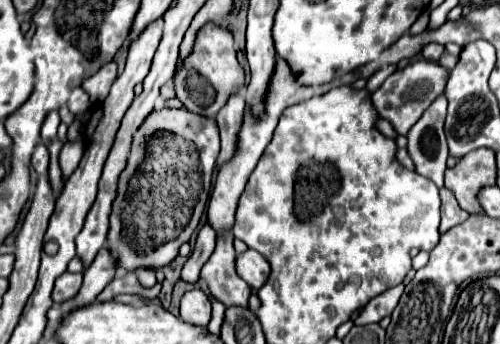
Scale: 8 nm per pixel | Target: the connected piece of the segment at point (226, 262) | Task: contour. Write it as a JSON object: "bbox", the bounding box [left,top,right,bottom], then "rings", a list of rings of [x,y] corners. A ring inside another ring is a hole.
{"bbox":[200,233,250,307],"rings":[[[228,233],[216,241],[216,249],[210,257],[210,261],[204,265],[200,279],[206,281],[212,295],[220,299],[226,307],[230,305],[244,305],[250,297],[250,285],[240,279],[234,271],[234,259],[236,251],[232,247],[234,235]]]}

